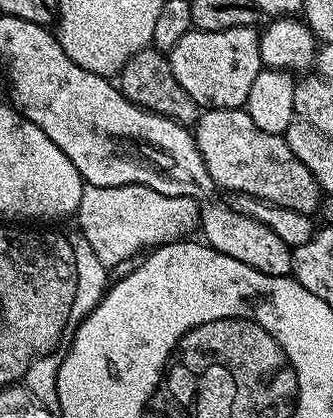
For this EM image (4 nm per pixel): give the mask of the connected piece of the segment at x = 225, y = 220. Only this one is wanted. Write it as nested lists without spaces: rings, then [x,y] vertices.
[[[204,201],[199,212],[198,229],[203,230],[202,241],[211,249],[221,252],[225,256],[233,256],[233,260],[241,260],[241,264],[249,264],[249,268],[253,268],[257,272],[265,272],[269,276],[281,276],[282,278],[286,278],[292,273],[292,247],[287,246],[285,240],[281,240],[281,236],[277,236],[277,232],[273,232],[273,228],[245,216],[240,210],[236,210],[234,205],[227,203],[226,206],[223,202],[206,203]]]

